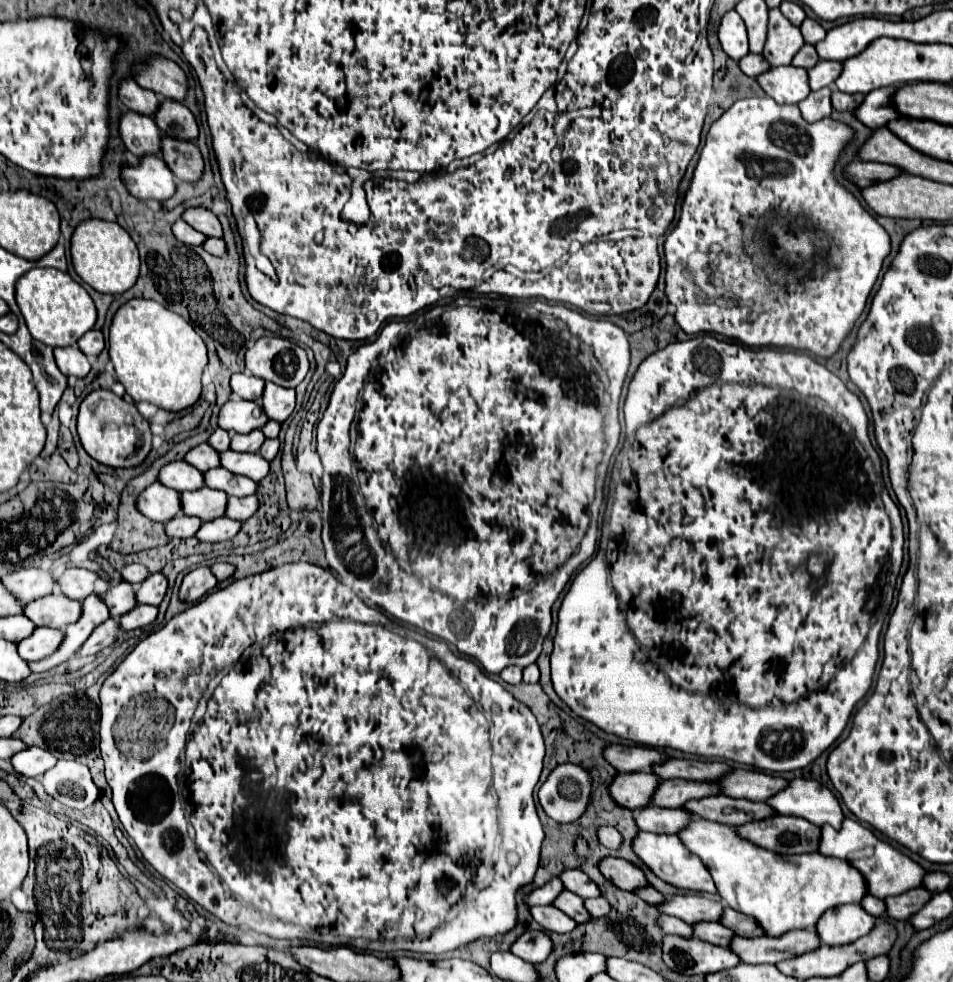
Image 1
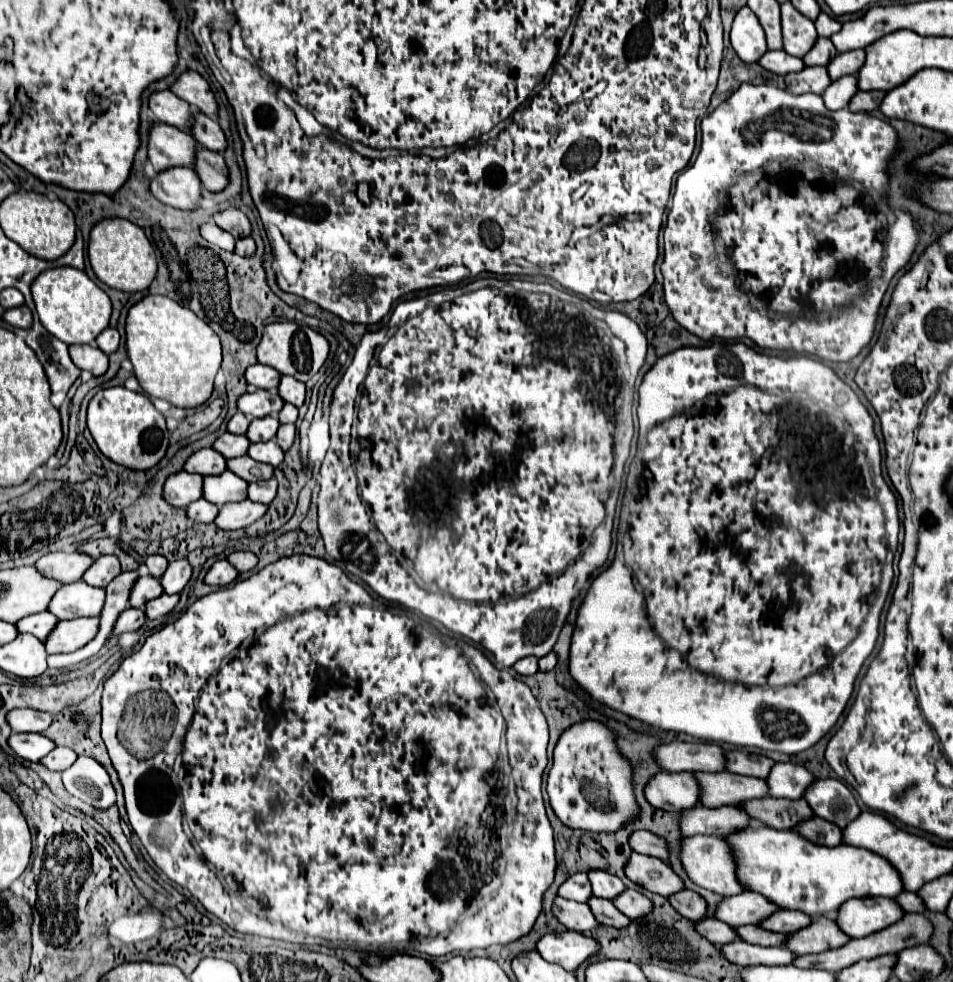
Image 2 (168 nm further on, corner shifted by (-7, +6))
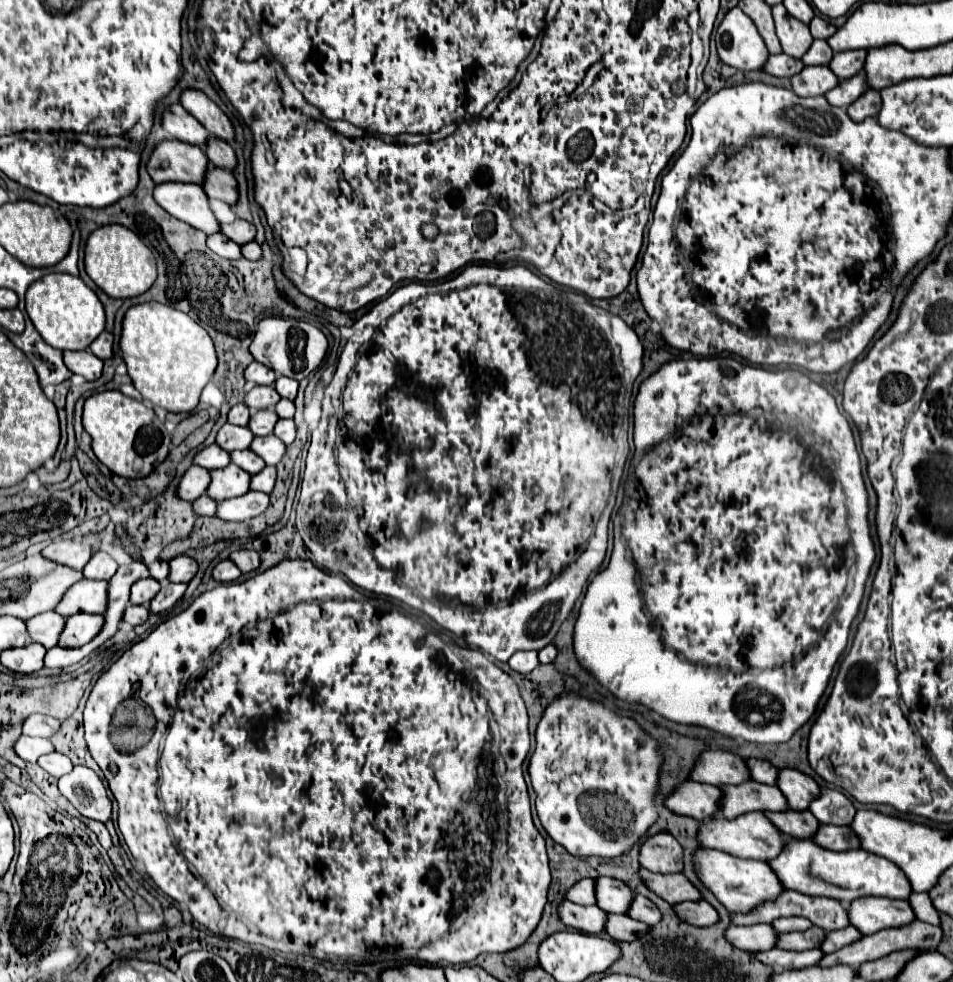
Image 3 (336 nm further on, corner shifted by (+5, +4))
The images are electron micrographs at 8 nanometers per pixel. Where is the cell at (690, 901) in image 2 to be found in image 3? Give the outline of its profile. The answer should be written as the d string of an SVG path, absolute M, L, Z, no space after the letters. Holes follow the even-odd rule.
M687 901L673 905L677 917L689 925L713 925L717 923L717 911L707 901Z

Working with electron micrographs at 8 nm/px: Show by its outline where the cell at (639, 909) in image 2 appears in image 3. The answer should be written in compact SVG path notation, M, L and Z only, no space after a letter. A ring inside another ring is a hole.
M635 895L635 901L631 901L631 909L627 909L627 915L645 925L655 925L661 919L659 909L643 895Z

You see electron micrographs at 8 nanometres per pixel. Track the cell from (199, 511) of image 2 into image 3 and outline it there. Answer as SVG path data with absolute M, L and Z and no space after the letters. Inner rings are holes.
M201 495L201 497L197 497L193 503L193 509L195 509L195 515L199 515L199 517L203 517L203 515L215 515L215 511L217 511L217 503L213 501L213 499L209 499L207 495Z

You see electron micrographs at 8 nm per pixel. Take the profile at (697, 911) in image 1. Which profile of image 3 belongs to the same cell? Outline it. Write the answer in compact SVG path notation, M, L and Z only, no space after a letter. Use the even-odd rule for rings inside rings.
M783 891L775 901L763 901L751 913L729 913L733 925L771 923L779 917L805 917L815 927L835 931L849 925L845 907L827 897L807 897L797 891Z

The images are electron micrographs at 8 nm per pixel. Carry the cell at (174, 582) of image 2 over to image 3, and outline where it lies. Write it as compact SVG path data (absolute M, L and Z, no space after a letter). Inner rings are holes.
M179 555L179 557L169 561L169 577L167 577L167 581L171 581L171 583L189 583L195 573L197 573L195 559L191 559L187 555Z

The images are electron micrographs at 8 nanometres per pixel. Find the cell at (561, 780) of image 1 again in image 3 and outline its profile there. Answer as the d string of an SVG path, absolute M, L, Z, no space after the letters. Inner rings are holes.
M565 693L545 709L535 737L537 747L529 763L529 777L537 793L537 815L553 841L563 845L571 855L617 857L637 843L647 833L649 825L655 823L657 813L653 807L653 795L657 791L661 753L657 741L649 739L633 719L617 717L595 701Z

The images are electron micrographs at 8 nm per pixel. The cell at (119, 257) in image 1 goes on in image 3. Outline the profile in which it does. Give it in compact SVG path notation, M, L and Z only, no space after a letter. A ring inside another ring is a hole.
M103 225L89 235L85 243L85 271L99 289L115 299L127 299L145 293L157 277L151 249L123 225Z

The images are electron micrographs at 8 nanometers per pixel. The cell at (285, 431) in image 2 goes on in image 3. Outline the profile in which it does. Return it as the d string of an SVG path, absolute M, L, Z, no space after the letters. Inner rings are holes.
M279 419L273 431L285 445L291 445L295 439L295 423L293 419Z

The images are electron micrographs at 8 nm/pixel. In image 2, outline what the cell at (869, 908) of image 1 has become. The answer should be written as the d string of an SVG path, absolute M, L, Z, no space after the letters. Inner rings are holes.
M903 891L899 897L897 897L899 905L907 911L907 913L925 913L925 905L923 905L923 899L917 895L917 893L909 893L909 891Z

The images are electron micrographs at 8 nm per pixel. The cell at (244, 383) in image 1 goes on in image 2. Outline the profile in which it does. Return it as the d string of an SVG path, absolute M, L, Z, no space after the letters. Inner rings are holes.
M255 363L247 369L245 373L247 377L247 383L251 385L257 385L261 389L275 389L281 381L281 373L269 365L261 365L261 363Z

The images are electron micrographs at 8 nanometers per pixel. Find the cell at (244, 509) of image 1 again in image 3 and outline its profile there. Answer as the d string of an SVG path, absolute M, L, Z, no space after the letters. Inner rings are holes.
M265 467L261 473L251 477L251 491L261 491L261 493L271 493L275 485L275 467Z

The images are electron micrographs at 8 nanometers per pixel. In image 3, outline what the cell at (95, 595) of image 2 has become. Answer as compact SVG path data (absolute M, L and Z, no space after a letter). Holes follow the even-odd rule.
M77 581L67 589L55 613L69 617L75 613L103 613L107 605L107 581Z

